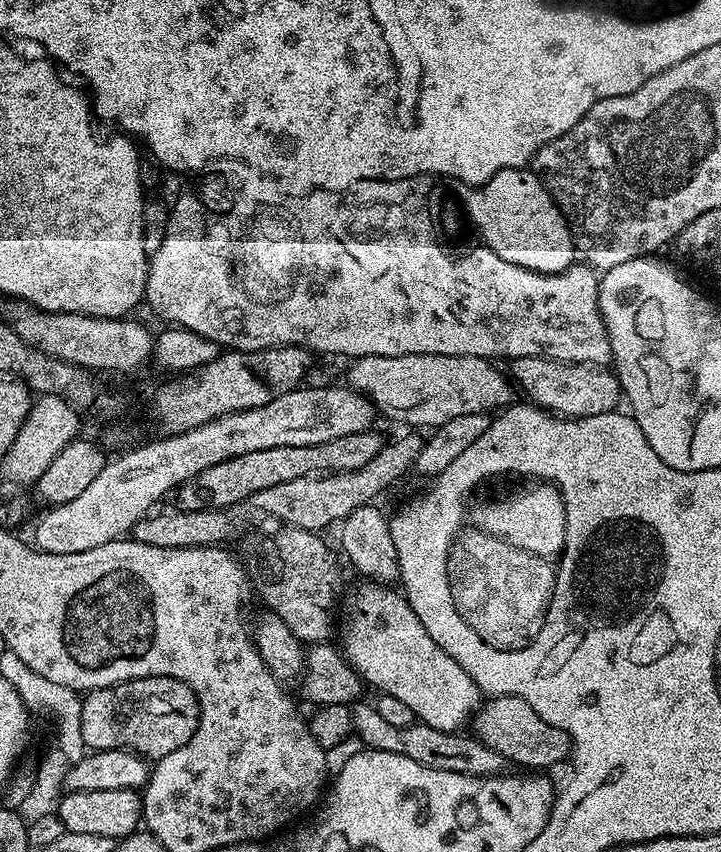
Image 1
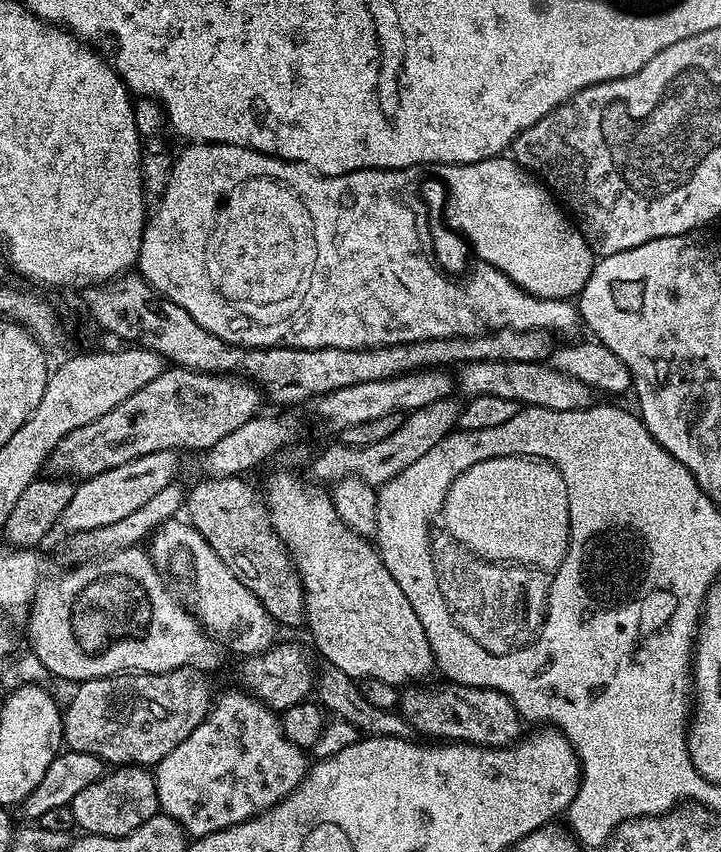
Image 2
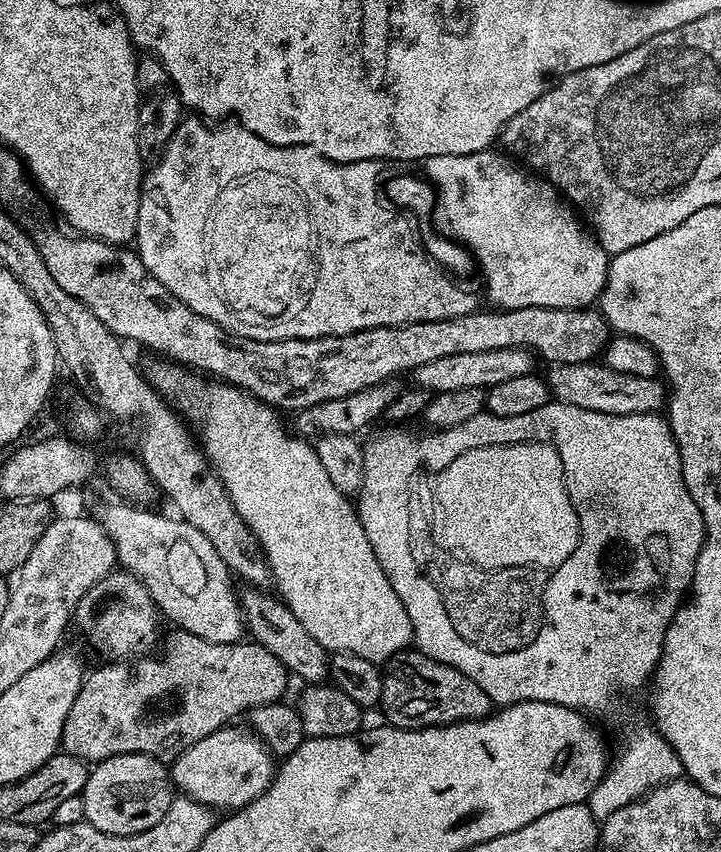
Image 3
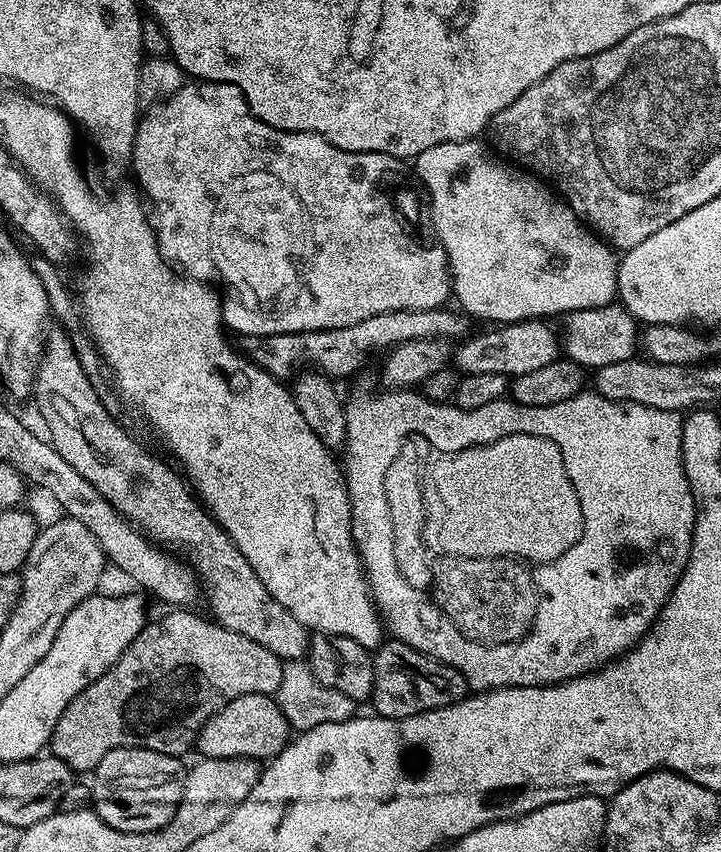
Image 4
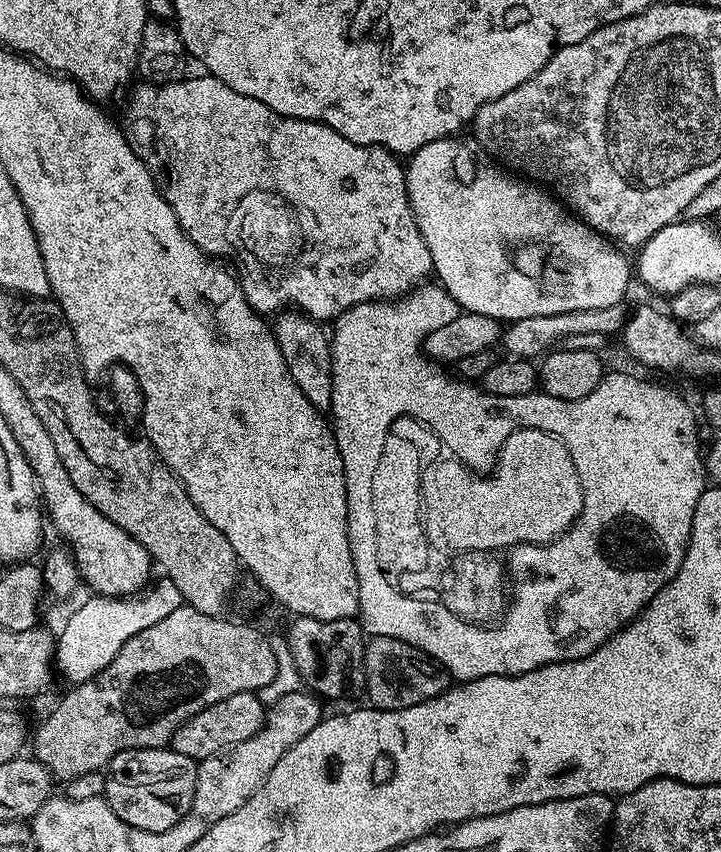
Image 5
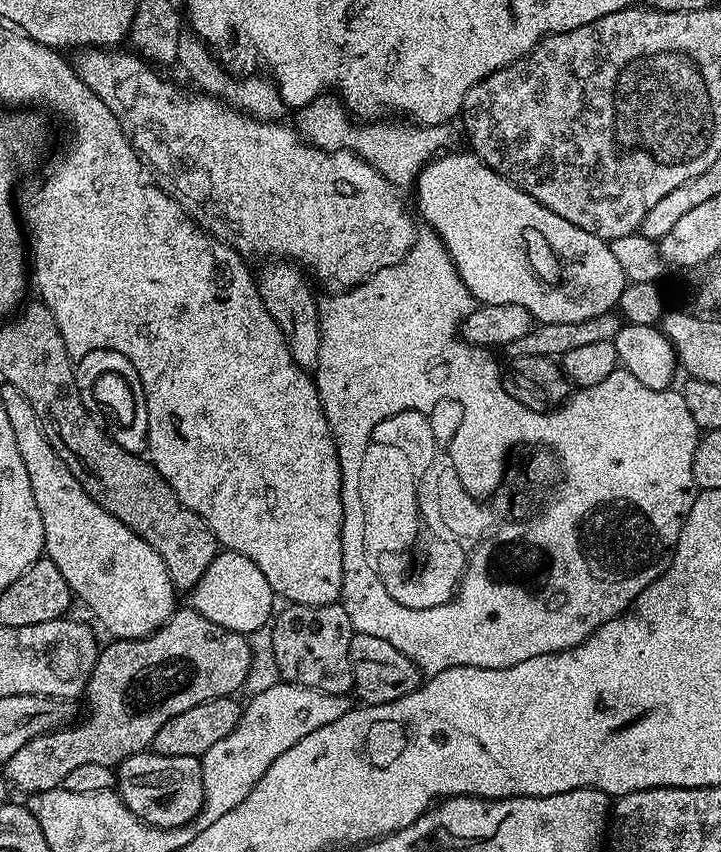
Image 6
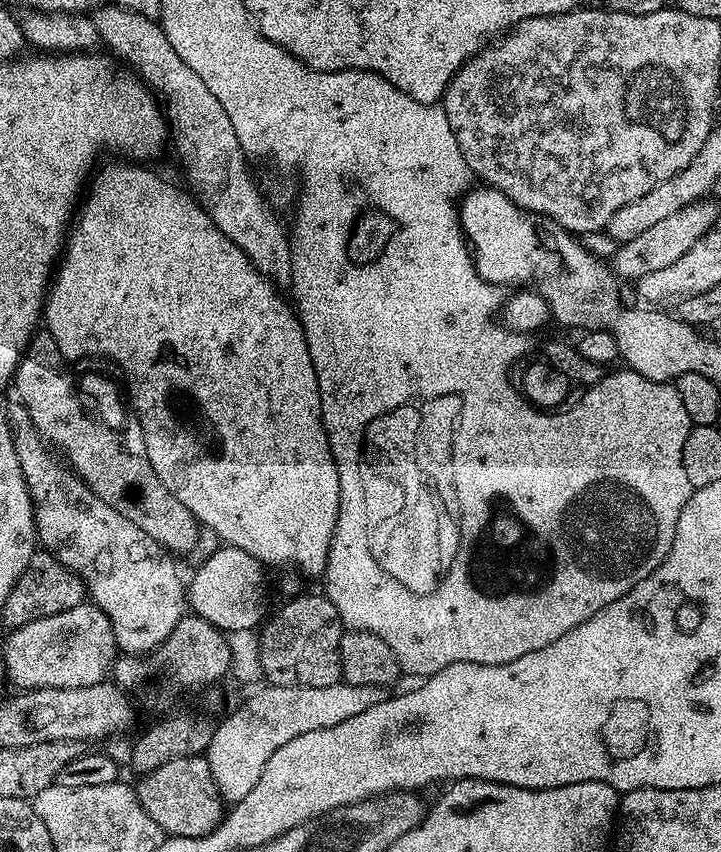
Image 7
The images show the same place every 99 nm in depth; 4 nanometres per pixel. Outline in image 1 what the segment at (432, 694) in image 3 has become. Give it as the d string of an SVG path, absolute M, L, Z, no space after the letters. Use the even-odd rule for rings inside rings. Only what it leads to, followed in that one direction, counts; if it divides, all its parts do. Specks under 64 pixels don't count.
M493 696L483 701L478 715L471 721L471 731L490 750L498 750L509 765L521 764L524 770L548 770L569 759L572 740L558 726L550 726L517 696Z

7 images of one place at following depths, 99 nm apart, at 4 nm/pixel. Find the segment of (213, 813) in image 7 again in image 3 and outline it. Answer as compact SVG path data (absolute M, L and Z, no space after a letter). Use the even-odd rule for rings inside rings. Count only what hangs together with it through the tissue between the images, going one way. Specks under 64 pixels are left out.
M127 752L121 756L111 756L99 761L89 771L82 795L86 823L111 836L133 836L142 830L150 830L154 822L162 822L162 814L166 814L174 799L172 773L163 759L147 756L141 752Z

